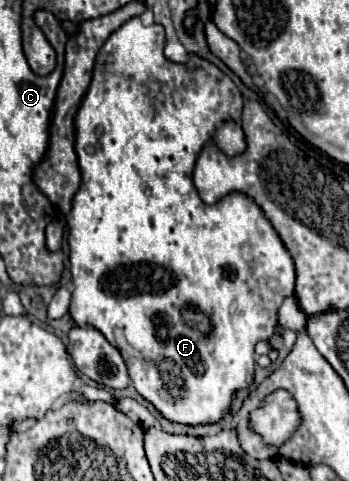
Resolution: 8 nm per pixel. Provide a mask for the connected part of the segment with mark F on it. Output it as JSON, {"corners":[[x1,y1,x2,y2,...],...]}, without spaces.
{"corners":[[132,17,128,23,124,23,120,29,116,29,106,43,100,49,100,59,96,57,94,73,90,87,86,95,82,97,82,103,78,107,78,113,74,117,76,125,76,143,74,151,78,155,78,167,80,167,80,189,76,191,72,199,72,211,70,211,70,233,68,233,68,249,70,249,70,273,72,273,72,303,70,303,70,315,76,321,76,325,92,325,98,331,104,333,104,337,122,351,124,363,128,367,128,375,136,387,136,391,148,399,166,419,188,423,188,425,200,425,200,423,214,423,222,415,228,413,230,401,236,389,248,387,254,379,254,345,258,341,266,341,274,333,274,325,278,323,278,307,284,301,284,297,294,293,294,261,290,253,286,251,282,239,274,231,272,223,266,219,262,209,244,193,228,193,214,205,206,205,192,181,194,163,204,149,208,141,216,143,220,151,224,151,228,157,240,155,246,149,246,139,240,123,242,115,242,93,234,85,234,81,222,73,214,63,190,55,190,61,186,65,174,63,166,59,164,55,164,27,160,23,142,25,140,17]]}

